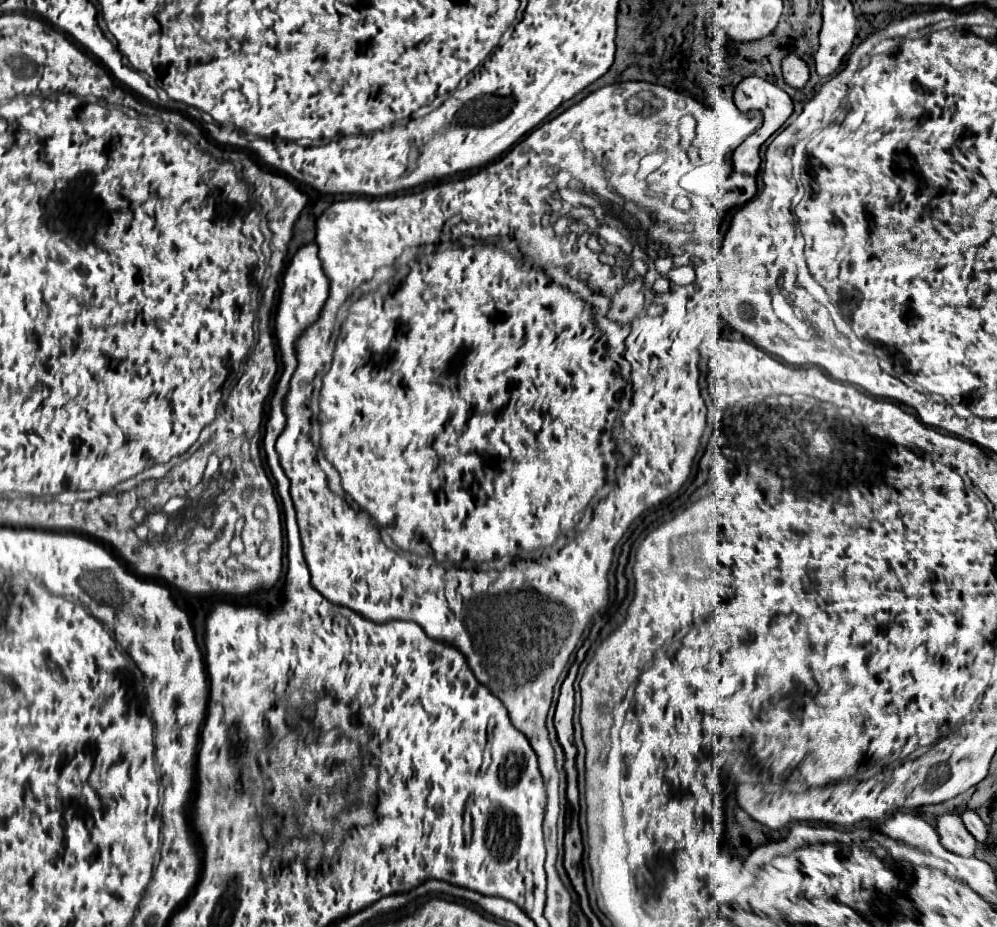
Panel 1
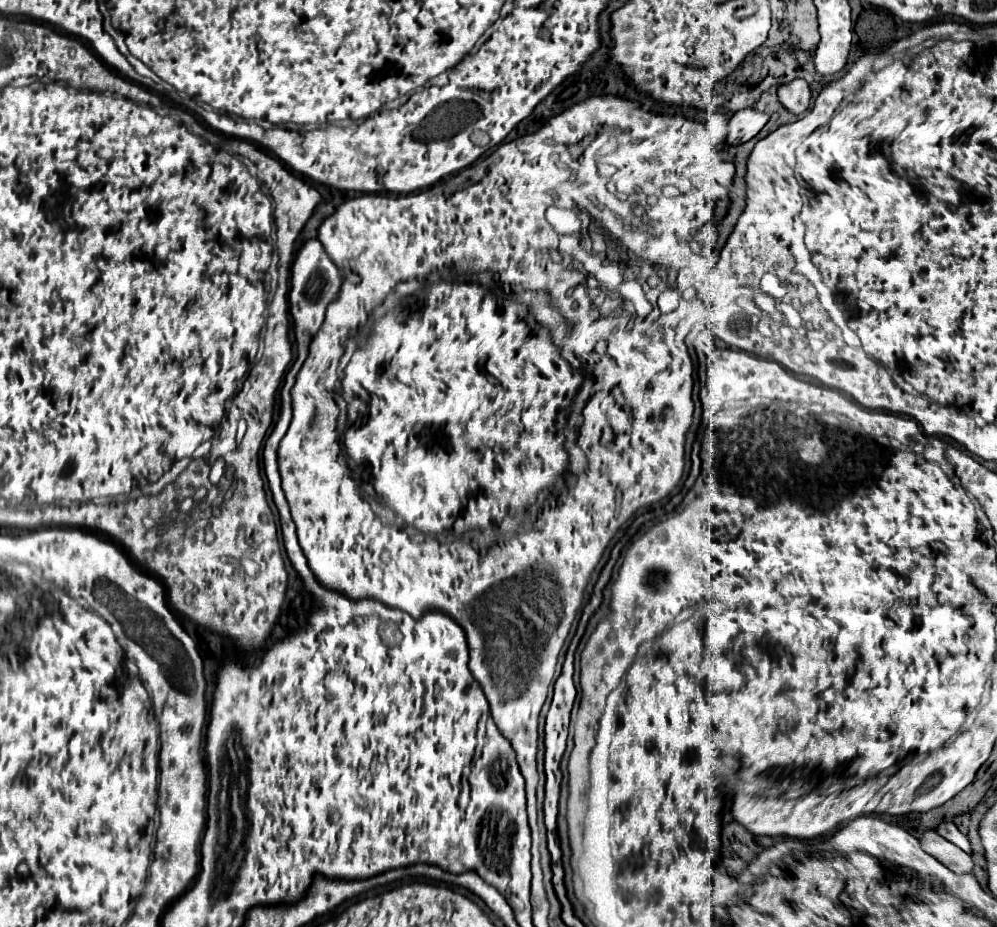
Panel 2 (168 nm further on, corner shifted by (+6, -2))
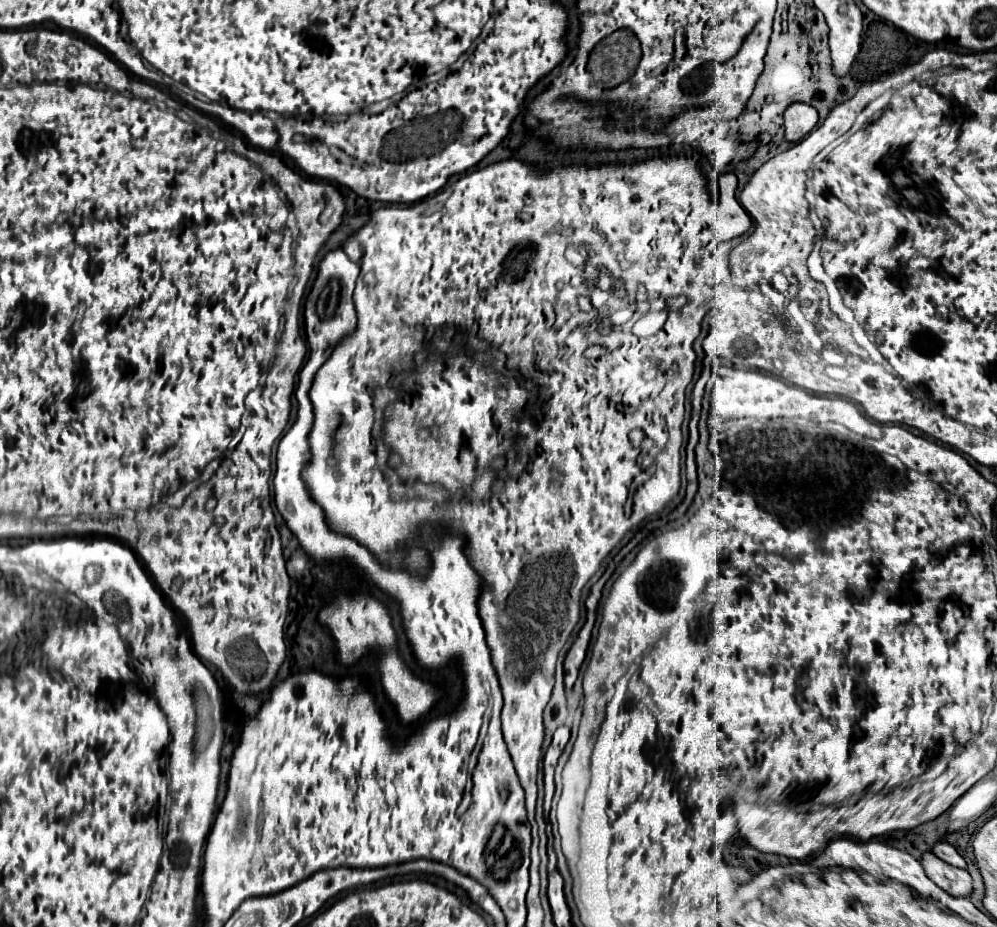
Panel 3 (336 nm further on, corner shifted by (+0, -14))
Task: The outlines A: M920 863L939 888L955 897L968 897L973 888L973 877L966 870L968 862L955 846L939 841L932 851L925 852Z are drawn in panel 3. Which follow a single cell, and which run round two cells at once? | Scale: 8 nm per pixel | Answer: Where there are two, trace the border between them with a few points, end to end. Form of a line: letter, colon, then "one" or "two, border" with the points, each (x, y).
A: two, border (932, 850), (948, 863), (965, 869)

